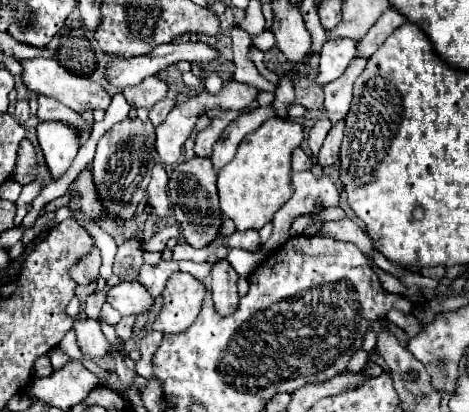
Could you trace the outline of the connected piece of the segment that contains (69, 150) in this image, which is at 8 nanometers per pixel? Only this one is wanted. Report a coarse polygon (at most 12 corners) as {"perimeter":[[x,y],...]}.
{"perimeter":[[62,122],[36,130],[52,176],[60,178],[78,154],[80,130]]}

